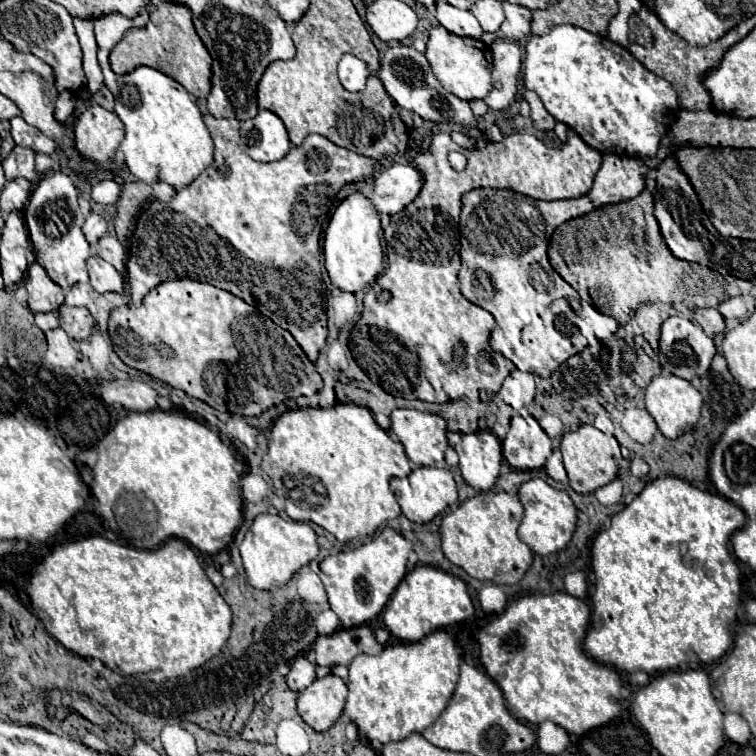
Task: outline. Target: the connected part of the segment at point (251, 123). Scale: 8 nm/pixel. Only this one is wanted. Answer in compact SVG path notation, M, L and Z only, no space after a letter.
M258 110L250 120L242 122L240 146L256 162L274 162L290 150L288 132L284 122L270 110Z

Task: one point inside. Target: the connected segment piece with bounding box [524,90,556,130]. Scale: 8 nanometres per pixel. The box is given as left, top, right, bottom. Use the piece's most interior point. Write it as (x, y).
(542, 119)

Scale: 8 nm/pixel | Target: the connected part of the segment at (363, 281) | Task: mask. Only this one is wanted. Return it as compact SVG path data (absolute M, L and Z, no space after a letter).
M352 192L346 196L330 216L330 224L324 232L324 260L330 280L346 292L358 292L372 284L384 268L384 254L380 246L380 218L368 196Z

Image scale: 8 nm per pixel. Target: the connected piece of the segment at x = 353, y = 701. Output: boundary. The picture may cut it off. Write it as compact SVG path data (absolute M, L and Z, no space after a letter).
M436 630L418 642L388 644L376 656L360 654L352 660L344 714L358 726L360 734L366 740L378 740L382 744L404 740L406 736L422 732L424 728L436 722L436 718L442 714L442 710L448 706L448 700L454 694L458 676L460 676L460 654L456 650L456 642L444 630Z

